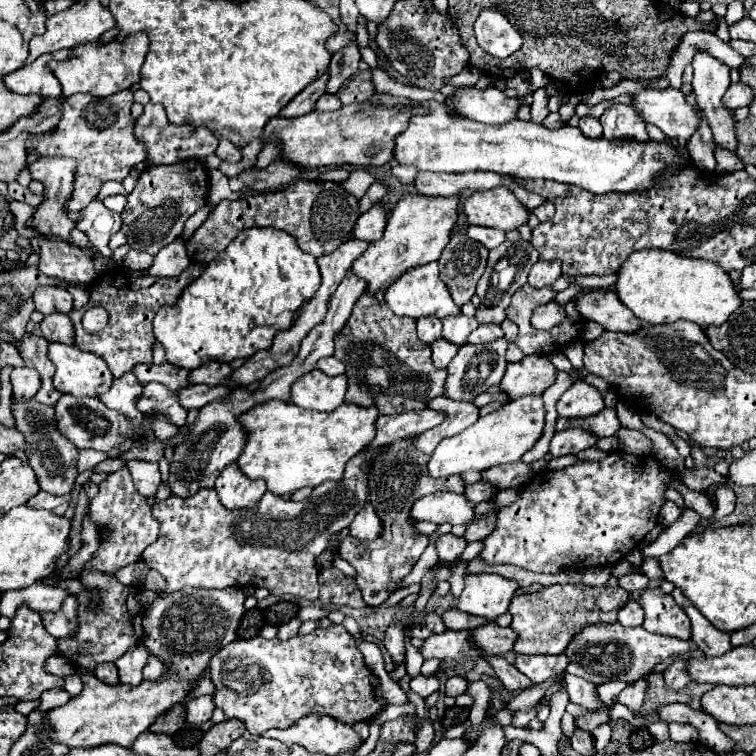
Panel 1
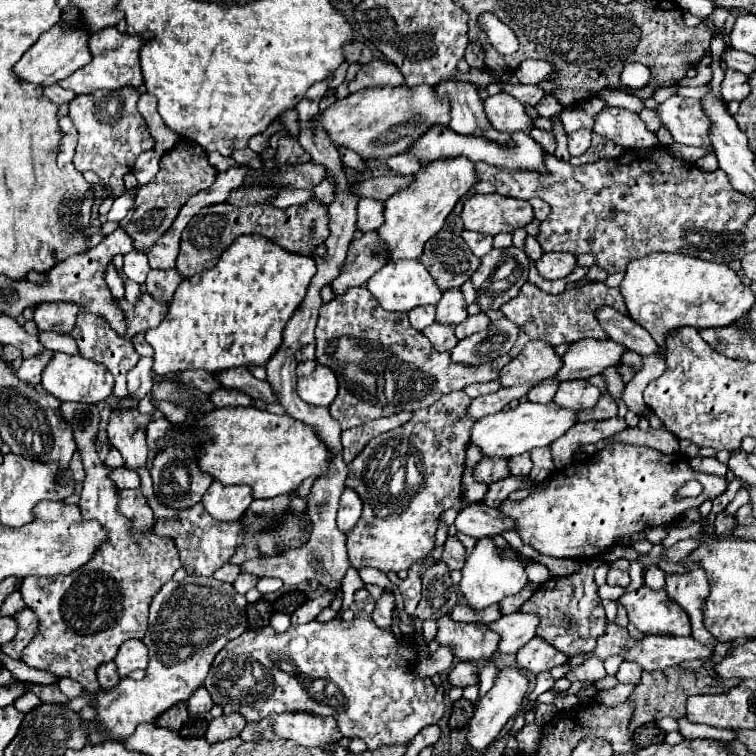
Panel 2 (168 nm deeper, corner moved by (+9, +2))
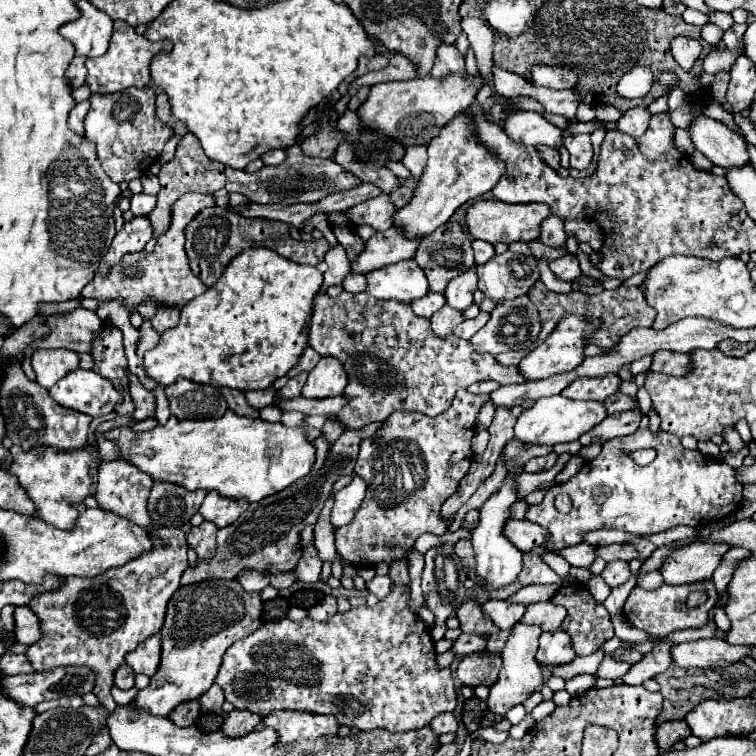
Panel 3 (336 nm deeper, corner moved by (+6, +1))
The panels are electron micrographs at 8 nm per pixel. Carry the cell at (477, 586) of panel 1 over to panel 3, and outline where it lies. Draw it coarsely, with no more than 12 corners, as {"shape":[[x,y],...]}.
{"shape":[[507,470],[479,508],[473,530],[477,574],[487,590],[521,572],[521,552],[503,536],[517,502],[517,474]]}

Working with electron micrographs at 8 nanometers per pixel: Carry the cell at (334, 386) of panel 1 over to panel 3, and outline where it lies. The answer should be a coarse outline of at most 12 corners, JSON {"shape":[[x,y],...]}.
{"shape":[[325,356],[309,372],[305,398],[341,396],[347,372],[333,356]]}

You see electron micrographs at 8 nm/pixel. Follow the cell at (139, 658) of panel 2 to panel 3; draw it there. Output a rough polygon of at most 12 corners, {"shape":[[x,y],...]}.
{"shape":[[161,634],[125,656],[137,672],[153,676],[161,662]]}

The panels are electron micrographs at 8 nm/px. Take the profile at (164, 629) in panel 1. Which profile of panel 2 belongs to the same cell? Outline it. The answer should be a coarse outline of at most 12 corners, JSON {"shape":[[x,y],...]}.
{"shape":[[188,575],[150,603],[148,675],[98,689],[82,729],[128,739],[246,631],[246,597]]}

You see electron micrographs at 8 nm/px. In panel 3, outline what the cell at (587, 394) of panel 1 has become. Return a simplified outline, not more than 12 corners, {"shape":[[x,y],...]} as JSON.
{"shape":[[617,374],[577,378],[561,392],[571,400],[605,400],[617,392]]}

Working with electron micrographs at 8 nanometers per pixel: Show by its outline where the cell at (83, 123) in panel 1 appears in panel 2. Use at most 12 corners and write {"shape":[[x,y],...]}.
{"shape":[[134,87],[70,101],[74,167],[120,197],[154,147]]}

